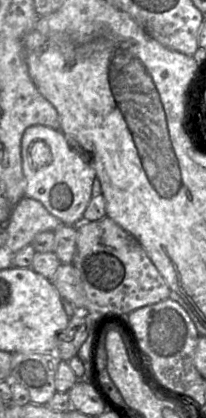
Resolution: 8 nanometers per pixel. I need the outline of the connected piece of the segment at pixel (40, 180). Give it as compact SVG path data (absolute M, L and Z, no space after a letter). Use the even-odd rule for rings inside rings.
M34 125L28 127L22 135L21 159L22 172L26 181L25 196L39 201L51 215L65 225L77 226L84 222L83 214L92 198L92 185L96 177L92 159L88 153L81 147L72 147L69 139L60 130ZM36 141L43 141L49 146L51 162L45 166L32 168L29 149Z

